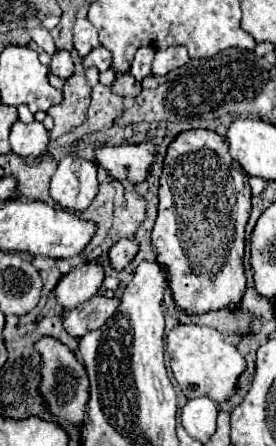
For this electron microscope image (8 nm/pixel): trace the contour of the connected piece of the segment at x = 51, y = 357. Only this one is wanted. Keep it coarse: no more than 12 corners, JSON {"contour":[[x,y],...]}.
{"contour":[[59,340],[35,344],[41,396],[55,420],[81,424],[89,380]]}

